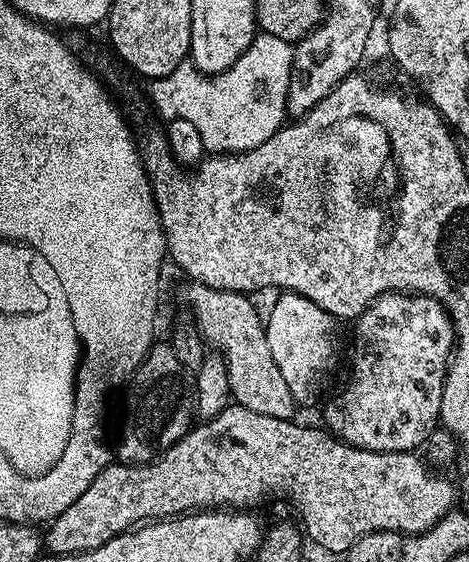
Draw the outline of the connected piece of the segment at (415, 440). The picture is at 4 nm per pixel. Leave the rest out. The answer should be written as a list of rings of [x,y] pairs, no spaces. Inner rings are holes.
[[[400,291],[383,293],[355,318],[356,330],[352,333],[352,370],[348,373],[348,382],[341,393],[334,394],[324,405],[323,424],[345,445],[352,445],[356,449],[369,449],[379,453],[419,450],[428,441],[429,434],[437,428],[442,417],[442,372],[436,367],[435,346],[429,343],[429,334],[420,333],[423,329],[428,331],[433,328],[433,318],[428,315],[420,317],[419,303],[404,301],[404,297],[405,294]]]

